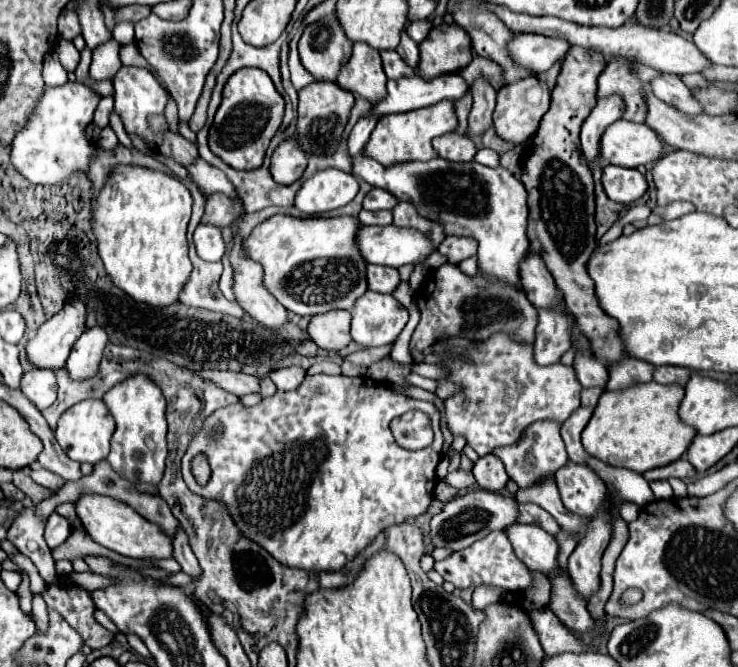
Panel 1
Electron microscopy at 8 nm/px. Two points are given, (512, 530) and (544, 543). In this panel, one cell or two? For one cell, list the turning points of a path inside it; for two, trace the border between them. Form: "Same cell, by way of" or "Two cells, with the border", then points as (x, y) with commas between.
Same cell, by way of (537, 536)

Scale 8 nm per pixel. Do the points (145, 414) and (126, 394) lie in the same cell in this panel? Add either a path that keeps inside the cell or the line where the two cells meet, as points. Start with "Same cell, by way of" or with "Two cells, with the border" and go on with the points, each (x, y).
Same cell, by way of (135, 405)

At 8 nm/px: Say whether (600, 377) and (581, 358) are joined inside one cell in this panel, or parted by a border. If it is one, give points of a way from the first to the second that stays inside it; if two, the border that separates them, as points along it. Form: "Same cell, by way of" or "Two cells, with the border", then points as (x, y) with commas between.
Same cell, by way of (591, 368)

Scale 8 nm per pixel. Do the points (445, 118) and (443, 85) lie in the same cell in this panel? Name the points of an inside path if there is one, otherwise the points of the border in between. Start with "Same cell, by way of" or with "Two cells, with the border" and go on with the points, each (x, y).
Two cells, with the border (379, 117), (386, 114), (406, 113), (410, 112), (410, 110), (427, 108), (442, 102), (442, 100), (453, 101)

